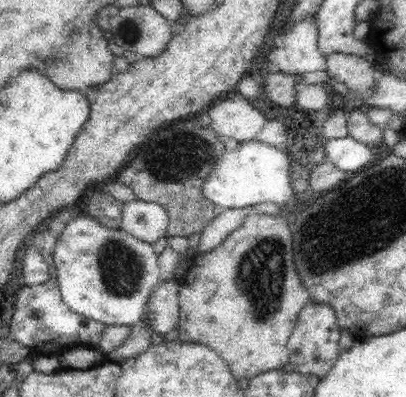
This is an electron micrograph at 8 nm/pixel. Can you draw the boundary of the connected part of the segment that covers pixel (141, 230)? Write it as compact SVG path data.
M138 199L123 203L121 226L131 236L151 245L168 234L169 216L157 202Z

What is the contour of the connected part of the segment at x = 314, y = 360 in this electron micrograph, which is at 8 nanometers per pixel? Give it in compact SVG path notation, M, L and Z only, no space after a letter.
M310 302L302 308L287 342L289 362L293 370L302 375L314 375L322 380L338 358L338 339L341 329L337 327L336 317L330 305Z

